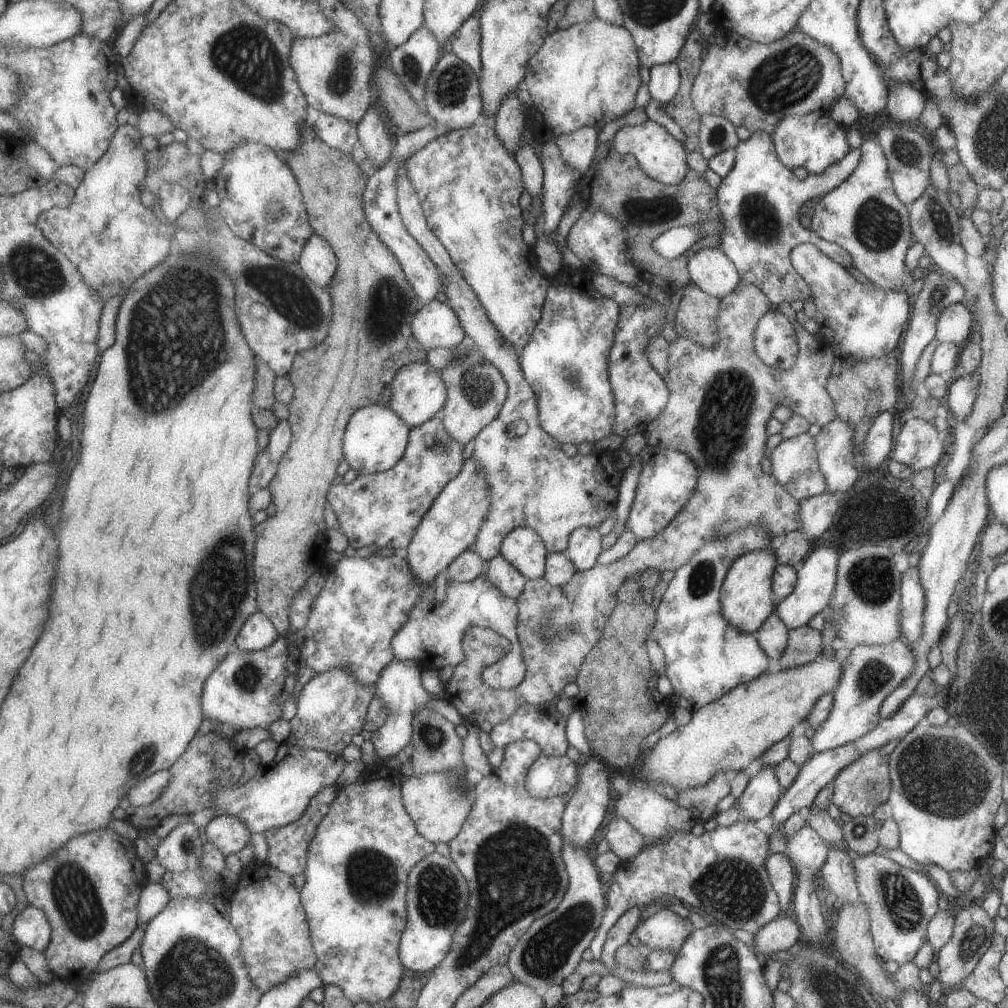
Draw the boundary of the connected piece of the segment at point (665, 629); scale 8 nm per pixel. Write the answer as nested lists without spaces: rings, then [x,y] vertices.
[[[749,527],[722,539],[710,539],[683,566],[677,568],[673,578],[667,583],[660,603],[655,608],[656,617],[651,634],[662,648],[666,663],[664,675],[672,686],[671,698],[676,706],[687,708],[692,713],[717,700],[737,685],[745,684],[767,672],[767,656],[757,644],[754,634],[744,633],[722,617],[720,592],[731,563],[750,550],[769,547],[770,540],[761,527]]]

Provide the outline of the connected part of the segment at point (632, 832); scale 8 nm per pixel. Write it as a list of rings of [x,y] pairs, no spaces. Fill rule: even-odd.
[[[613,817],[606,825],[606,840],[610,850],[622,859],[632,858],[645,847],[648,841],[624,818]]]

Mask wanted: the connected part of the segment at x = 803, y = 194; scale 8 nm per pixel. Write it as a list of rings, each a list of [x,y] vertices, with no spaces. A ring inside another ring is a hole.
[[[754,130],[749,138],[736,144],[733,168],[716,188],[716,203],[722,220],[718,247],[729,257],[741,280],[753,286],[773,286],[761,288],[761,292],[775,306],[793,300],[802,303],[812,300],[810,288],[790,263],[790,252],[795,245],[811,243],[846,271],[853,267],[852,258],[845,249],[819,238],[811,229],[803,228],[799,223],[799,207],[813,202],[846,179],[857,166],[861,153],[860,148],[851,149],[840,161],[827,165],[820,173],[808,174],[800,179],[795,176],[792,167],[777,158],[772,140],[765,131]],[[755,262],[765,264],[769,270],[769,278],[765,282],[755,278],[751,270]]]

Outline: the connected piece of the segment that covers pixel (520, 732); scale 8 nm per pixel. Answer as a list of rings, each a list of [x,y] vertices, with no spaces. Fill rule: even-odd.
[[[535,705],[522,706],[516,713],[513,713],[511,718],[508,718],[504,723],[493,726],[489,736],[495,748],[489,753],[491,764],[495,769],[498,769],[505,760],[506,750],[508,746],[517,741],[534,740],[541,745],[543,754],[548,757],[560,757],[568,754],[570,742],[566,731],[567,719],[563,715],[553,718],[545,708]]]

